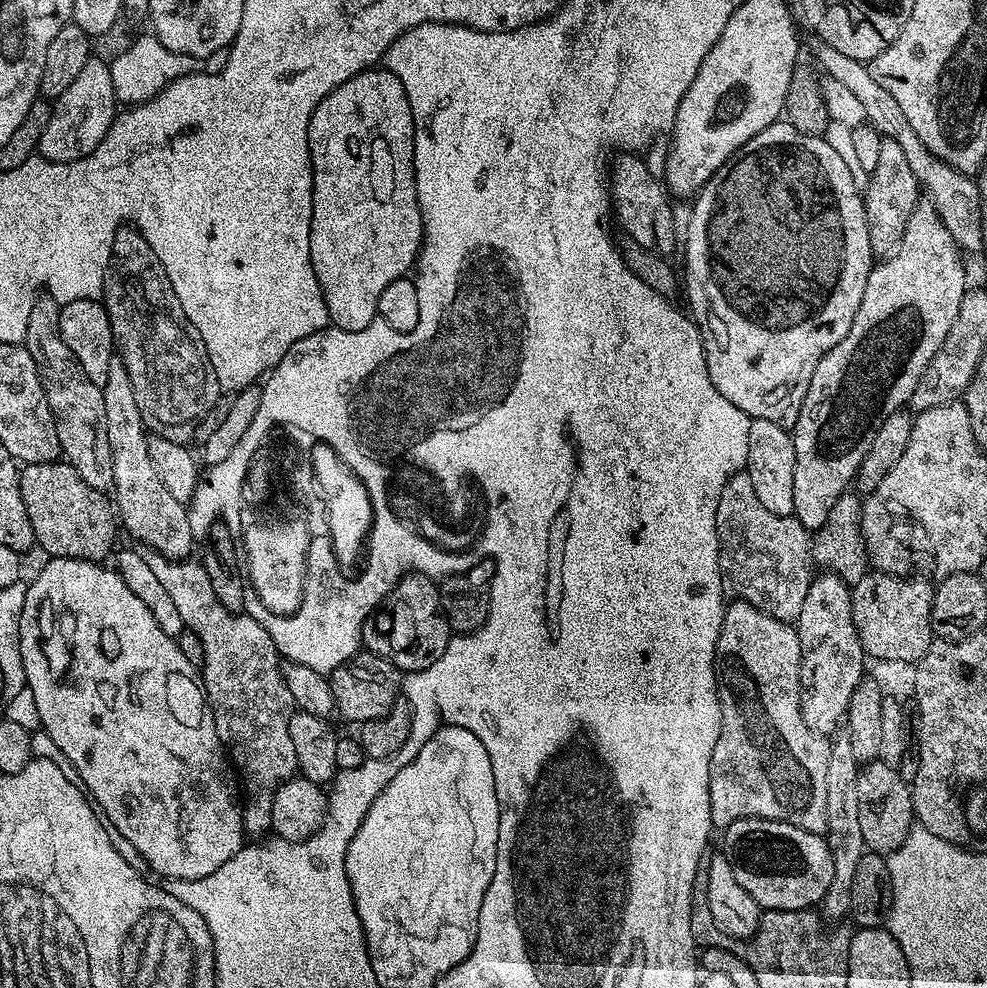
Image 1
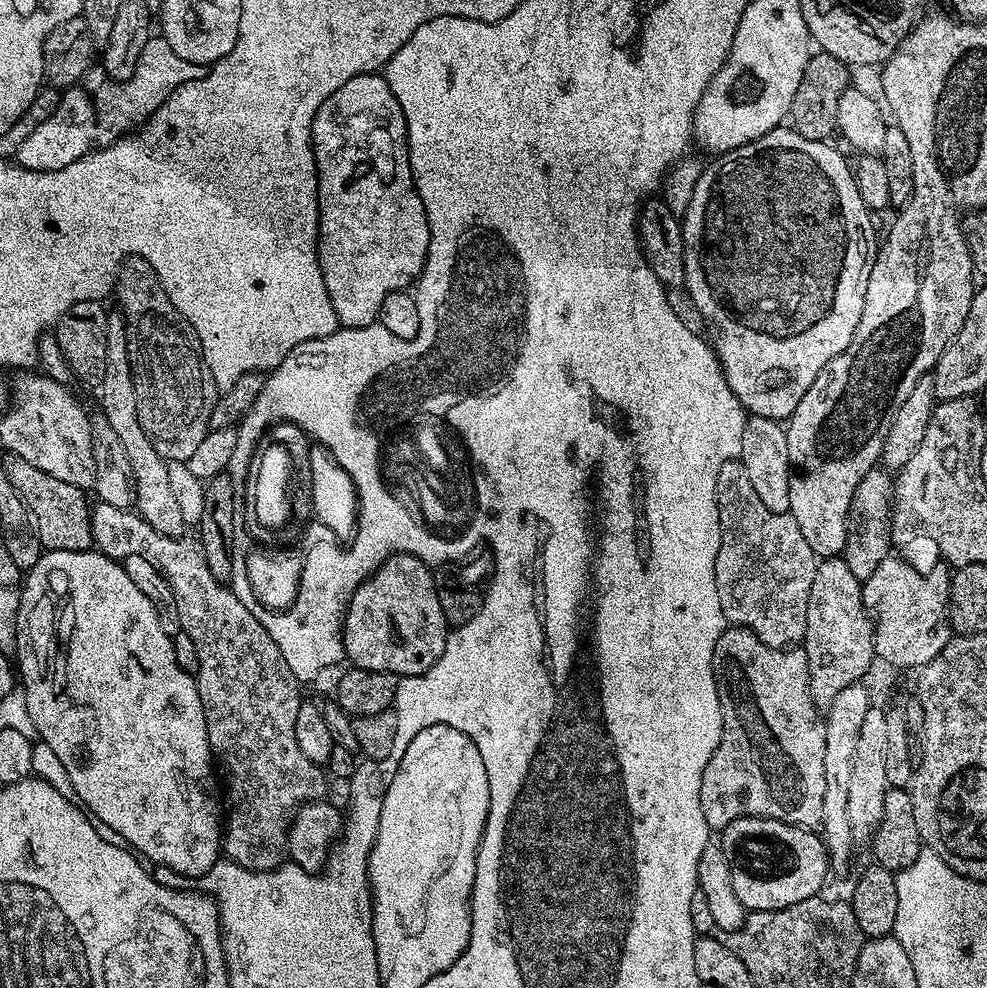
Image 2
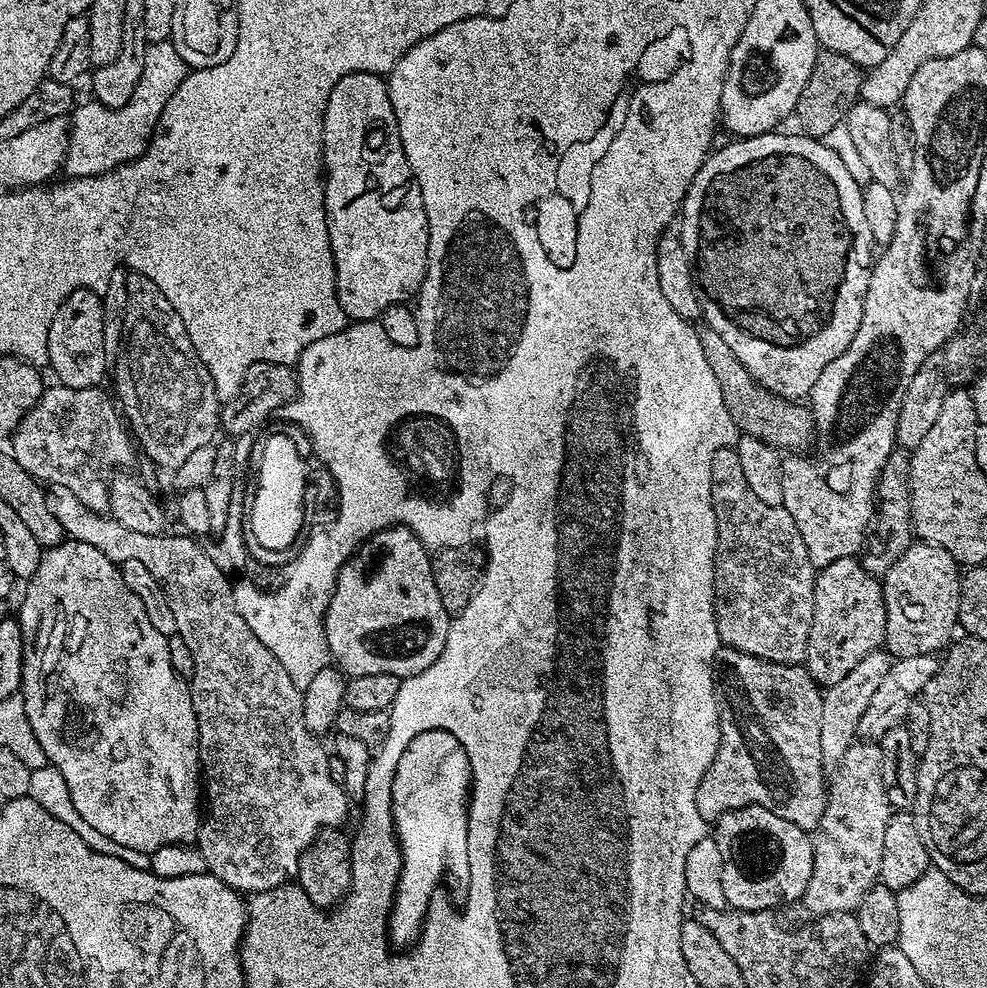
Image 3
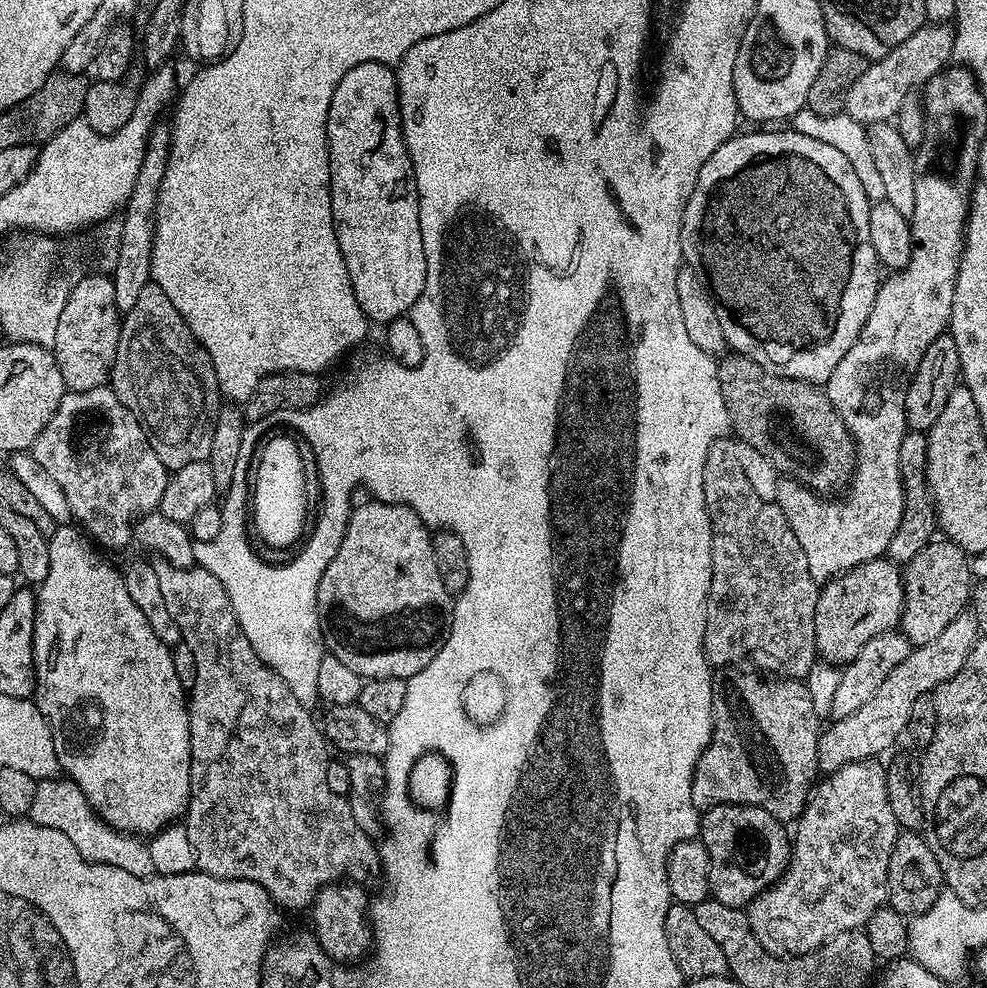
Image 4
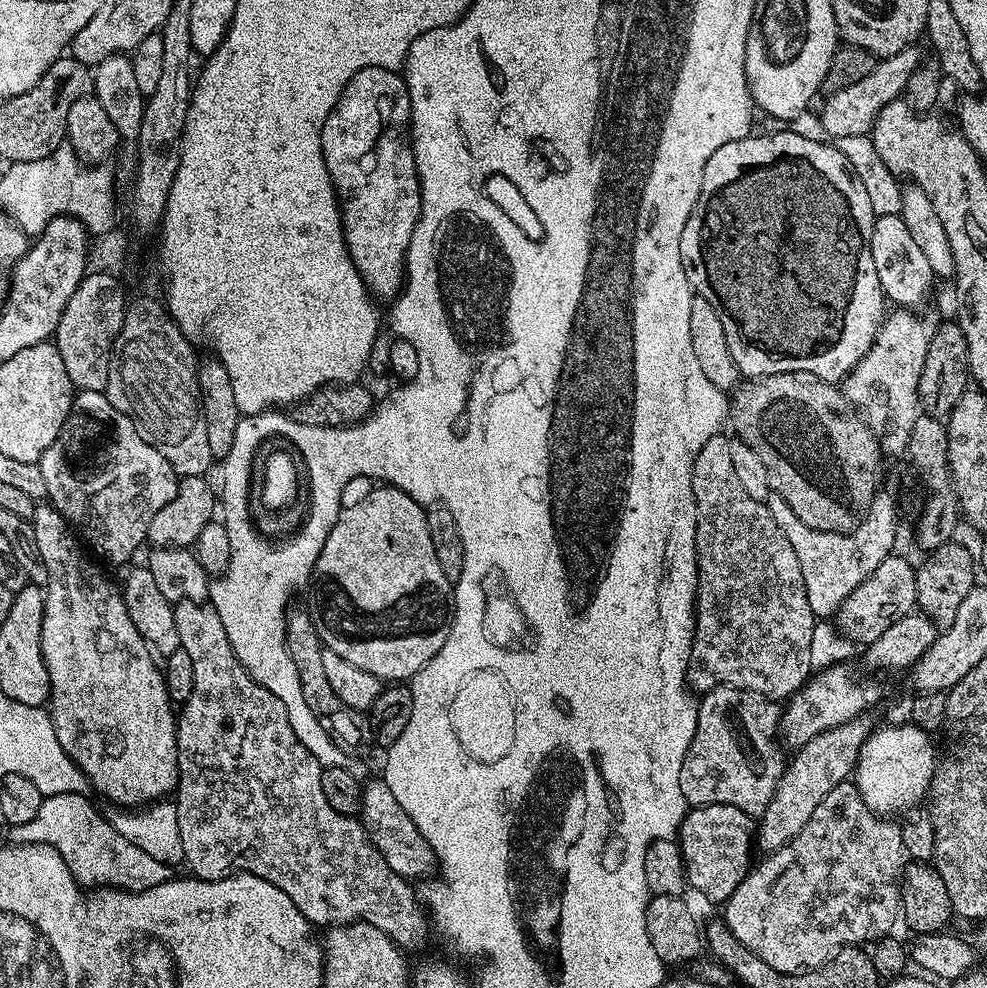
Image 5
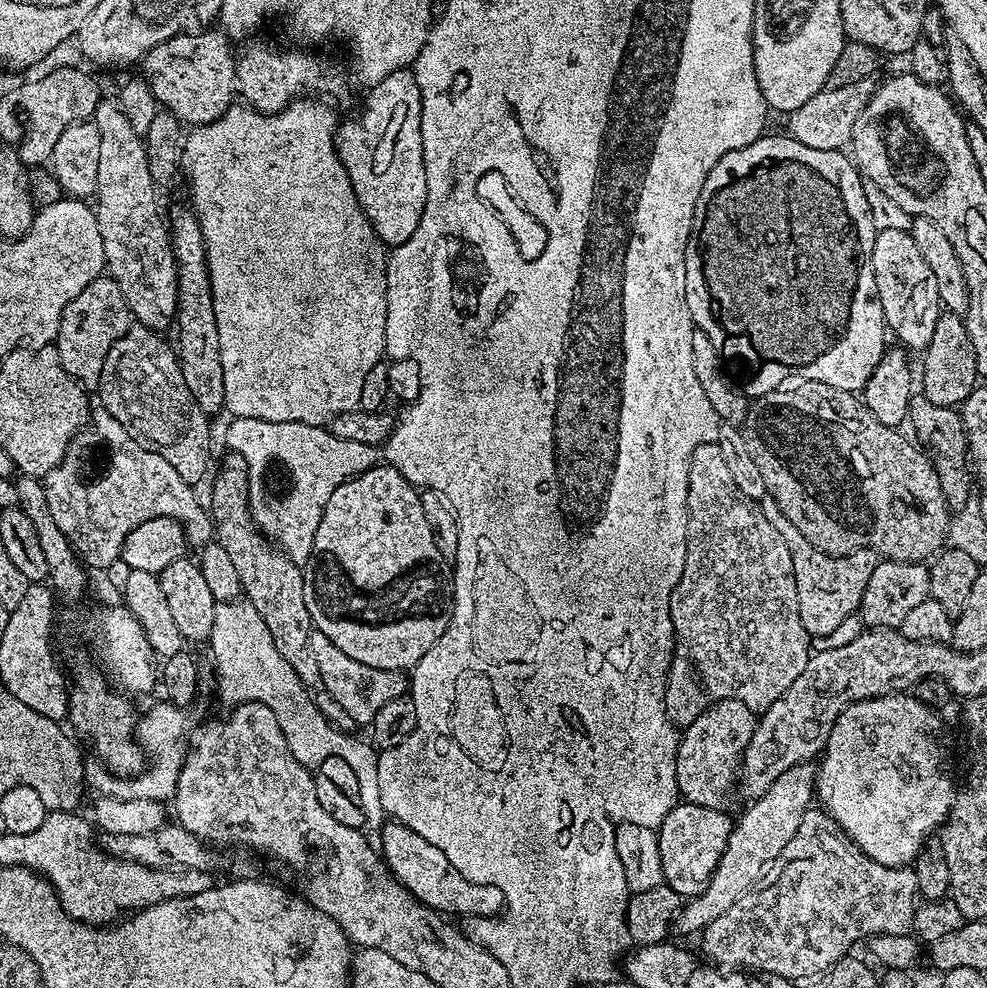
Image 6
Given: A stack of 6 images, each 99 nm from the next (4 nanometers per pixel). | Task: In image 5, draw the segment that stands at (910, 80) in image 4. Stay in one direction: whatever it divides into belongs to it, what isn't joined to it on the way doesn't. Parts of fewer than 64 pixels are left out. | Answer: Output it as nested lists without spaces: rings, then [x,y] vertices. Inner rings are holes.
[[[916,46],[903,48],[898,50],[898,54],[877,59],[874,70],[870,70],[870,74],[862,78],[862,82],[854,82],[854,86],[846,86],[846,90],[831,93],[824,104],[824,112],[819,113],[825,133],[832,138],[844,135],[869,135],[878,114],[882,114],[886,106],[904,96],[904,87],[906,82],[910,82],[910,74],[914,74],[914,70],[922,63],[918,49]]]

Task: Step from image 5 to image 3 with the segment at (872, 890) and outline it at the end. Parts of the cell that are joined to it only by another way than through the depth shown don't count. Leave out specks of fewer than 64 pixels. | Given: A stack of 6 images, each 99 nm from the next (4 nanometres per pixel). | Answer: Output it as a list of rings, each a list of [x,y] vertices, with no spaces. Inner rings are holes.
[[[879,743],[852,744],[839,767],[831,773],[827,790],[828,804],[812,842],[814,870],[802,899],[802,906],[812,912],[813,917],[852,912],[862,898],[866,898],[866,890],[873,888],[880,879],[886,822],[890,822],[894,809],[886,798],[886,786],[882,782]]]

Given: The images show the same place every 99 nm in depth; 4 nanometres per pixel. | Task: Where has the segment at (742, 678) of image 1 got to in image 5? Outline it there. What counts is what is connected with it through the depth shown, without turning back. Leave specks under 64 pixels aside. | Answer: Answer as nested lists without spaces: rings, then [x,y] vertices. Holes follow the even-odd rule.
[[[716,684],[704,697],[701,695],[696,733],[680,775],[685,802],[690,806],[738,806],[747,816],[760,818],[774,798],[786,767],[786,756],[780,753],[777,740],[781,715],[779,703],[729,684]]]

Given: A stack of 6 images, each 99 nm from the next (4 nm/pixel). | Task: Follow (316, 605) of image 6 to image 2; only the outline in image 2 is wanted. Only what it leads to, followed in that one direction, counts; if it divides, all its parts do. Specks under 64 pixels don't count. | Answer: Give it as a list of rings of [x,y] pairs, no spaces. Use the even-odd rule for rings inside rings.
[[[397,552],[380,565],[377,572],[363,580],[354,590],[344,615],[344,655],[349,665],[367,672],[392,672],[397,678],[421,676],[450,647],[450,625],[438,602],[438,590],[434,586],[434,572],[423,560],[410,554]]]

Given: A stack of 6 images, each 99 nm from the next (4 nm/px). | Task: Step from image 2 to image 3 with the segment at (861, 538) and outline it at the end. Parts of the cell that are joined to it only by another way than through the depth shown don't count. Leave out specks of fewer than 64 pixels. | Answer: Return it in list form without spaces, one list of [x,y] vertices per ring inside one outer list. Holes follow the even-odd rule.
[[[895,447],[890,458],[886,458],[886,466],[882,468],[880,481],[876,487],[878,511],[874,517],[874,531],[862,552],[862,563],[865,570],[874,577],[882,578],[902,554],[914,542],[912,527],[912,491],[908,489],[912,458],[909,449]]]

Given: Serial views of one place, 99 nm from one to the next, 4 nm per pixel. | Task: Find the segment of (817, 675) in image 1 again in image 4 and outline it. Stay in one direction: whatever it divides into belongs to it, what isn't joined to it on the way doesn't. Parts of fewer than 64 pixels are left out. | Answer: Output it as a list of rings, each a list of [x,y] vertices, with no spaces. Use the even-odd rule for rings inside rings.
[[[887,558],[862,562],[862,566],[854,566],[848,572],[829,580],[819,589],[814,610],[814,638],[816,650],[821,661],[843,666],[852,661],[870,642],[870,638],[878,638],[878,634],[893,631],[900,623],[904,612],[904,574],[901,565]]]

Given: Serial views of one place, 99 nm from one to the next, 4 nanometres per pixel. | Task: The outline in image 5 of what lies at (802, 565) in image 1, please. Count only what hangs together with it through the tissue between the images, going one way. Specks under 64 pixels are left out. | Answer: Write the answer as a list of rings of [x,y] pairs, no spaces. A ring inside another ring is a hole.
[[[727,435],[711,436],[698,450],[698,458],[694,458],[692,471],[692,489],[696,503],[696,633],[692,639],[693,657],[708,656],[708,676],[716,684],[729,684],[735,688],[743,688],[745,692],[755,692],[765,700],[784,702],[792,697],[802,685],[813,675],[810,662],[810,642],[818,621],[810,610],[810,602],[806,602],[806,586],[802,582],[802,566],[798,566],[798,554],[794,554],[794,546],[786,542],[786,534],[778,530],[778,522],[770,514],[767,503],[750,498],[746,490],[742,490],[742,482],[738,482],[738,474],[734,474],[734,462],[730,459],[732,440]]]

